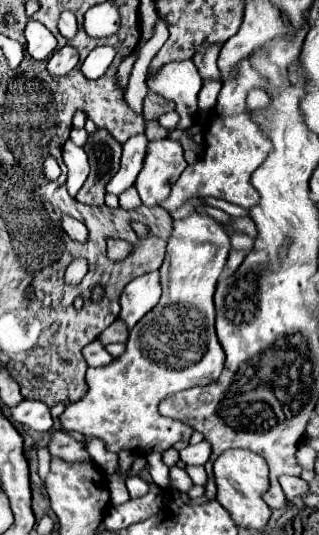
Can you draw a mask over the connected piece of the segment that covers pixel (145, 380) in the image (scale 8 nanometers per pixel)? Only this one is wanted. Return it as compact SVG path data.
M191 214L183 220L173 220L167 256L161 266L163 296L159 272L137 276L125 286L119 298L119 318L129 330L135 324L137 328L129 332L127 350L123 356L115 358L107 366L87 370L87 394L79 402L69 404L69 408L65 408L65 412L59 416L65 430L99 438L105 442L105 448L115 454L127 450L139 456L147 456L149 452L165 452L173 448L173 444L191 438L193 430L187 424L161 416L157 406L167 394L211 384L223 372L225 352L221 350L215 332L213 292L229 256L229 248L231 244L225 226L211 216Z

